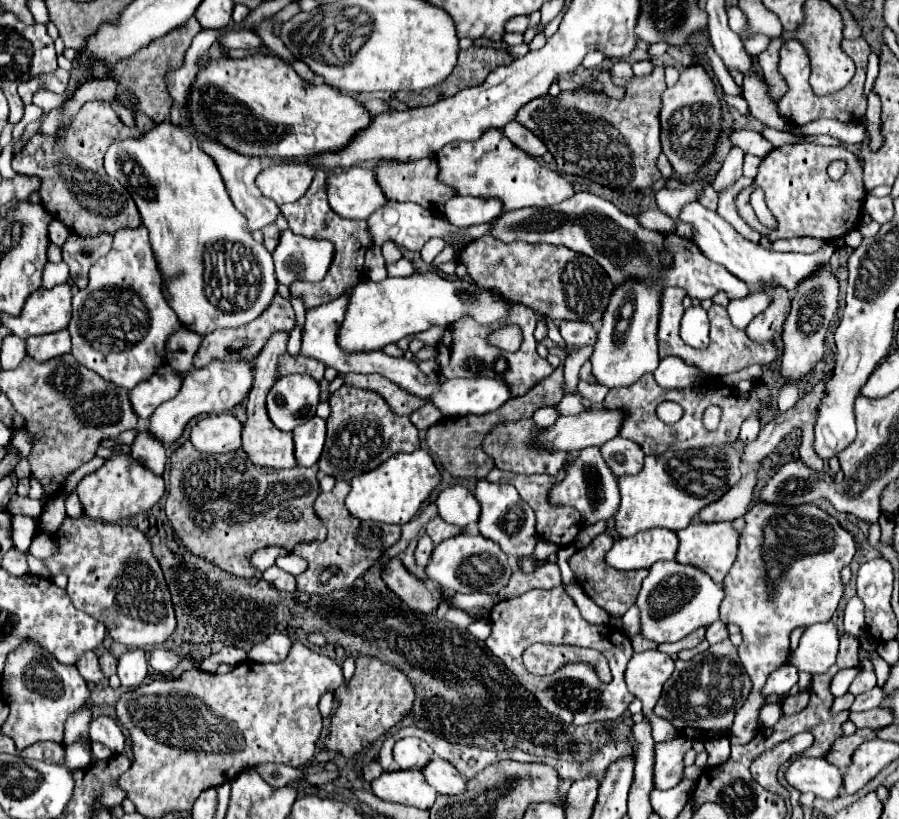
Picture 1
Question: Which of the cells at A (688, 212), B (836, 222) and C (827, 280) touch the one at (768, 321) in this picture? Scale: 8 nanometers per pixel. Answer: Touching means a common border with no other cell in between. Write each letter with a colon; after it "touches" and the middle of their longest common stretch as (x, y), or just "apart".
A: touches (783, 287)
B: apart
C: touches (787, 314)

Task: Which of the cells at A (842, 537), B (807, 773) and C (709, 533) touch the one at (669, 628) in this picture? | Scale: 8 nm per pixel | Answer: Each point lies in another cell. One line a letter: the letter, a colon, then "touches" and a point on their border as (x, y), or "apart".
A: touches (721, 600)
B: apart
C: touches (699, 569)

